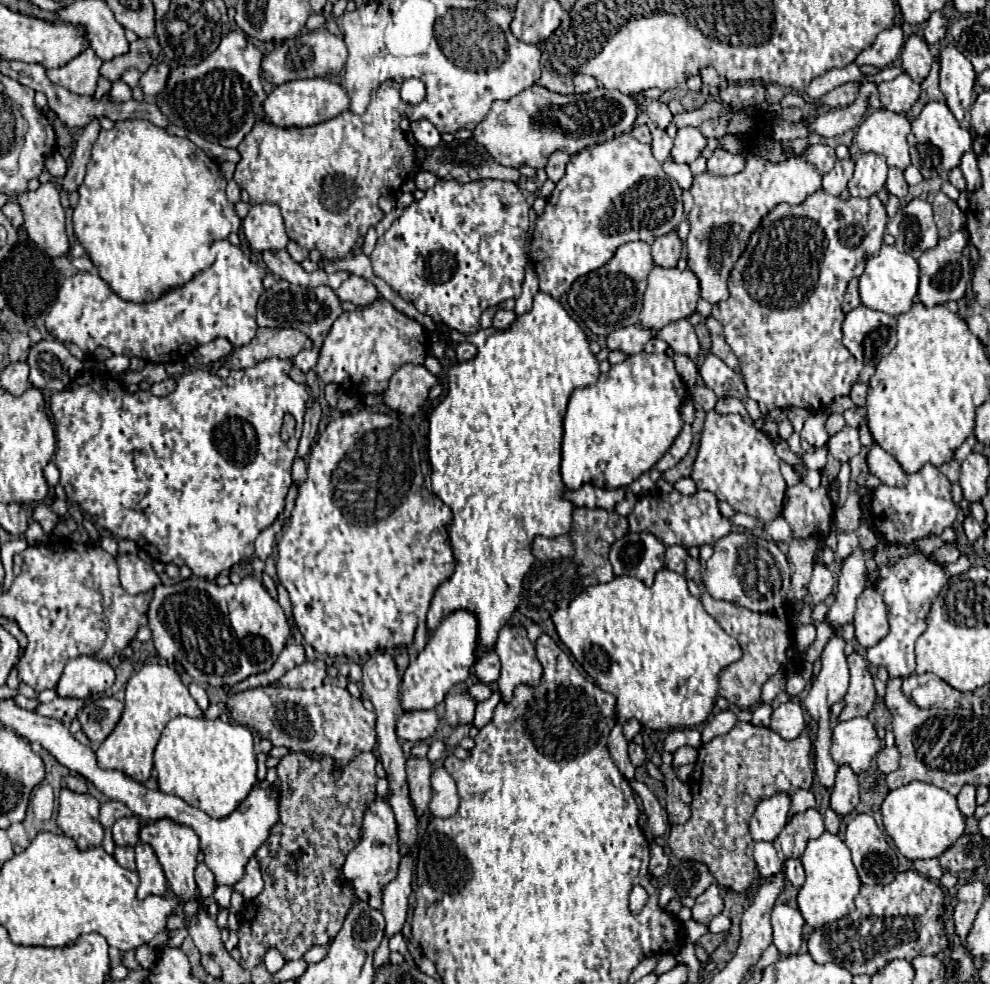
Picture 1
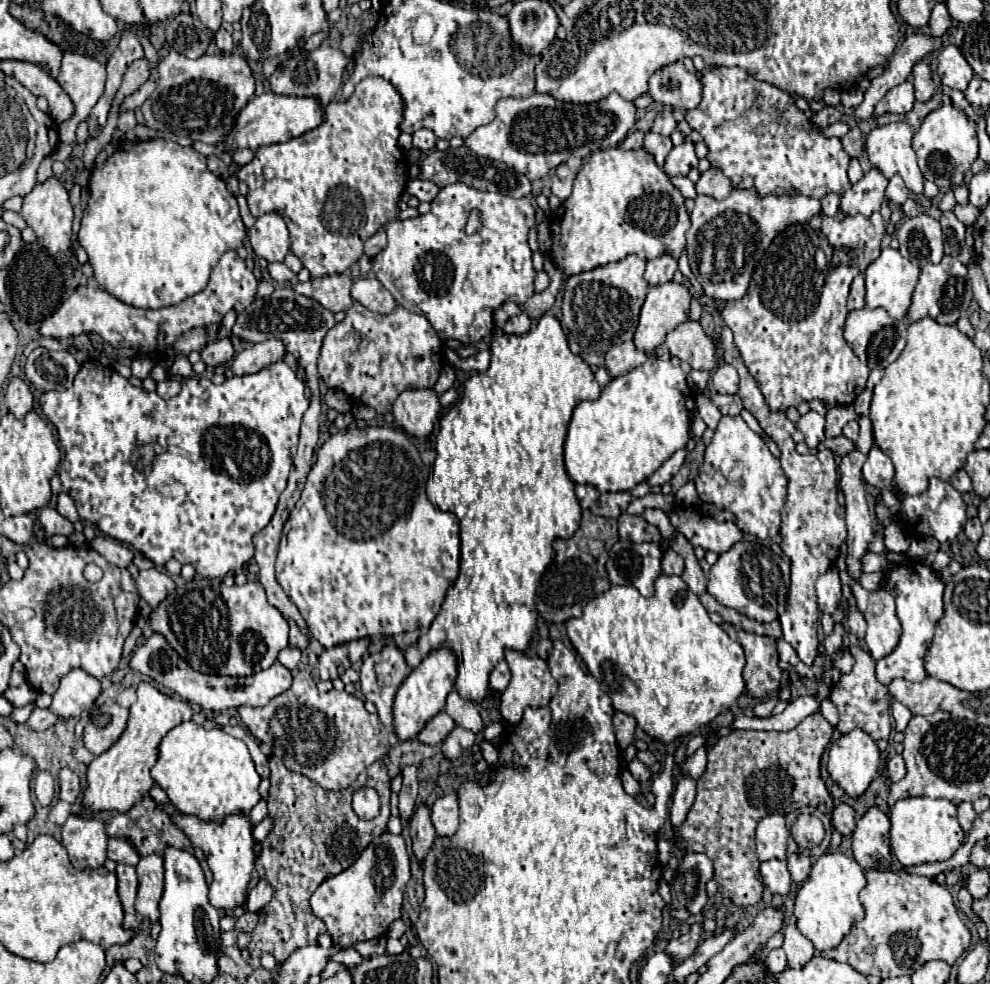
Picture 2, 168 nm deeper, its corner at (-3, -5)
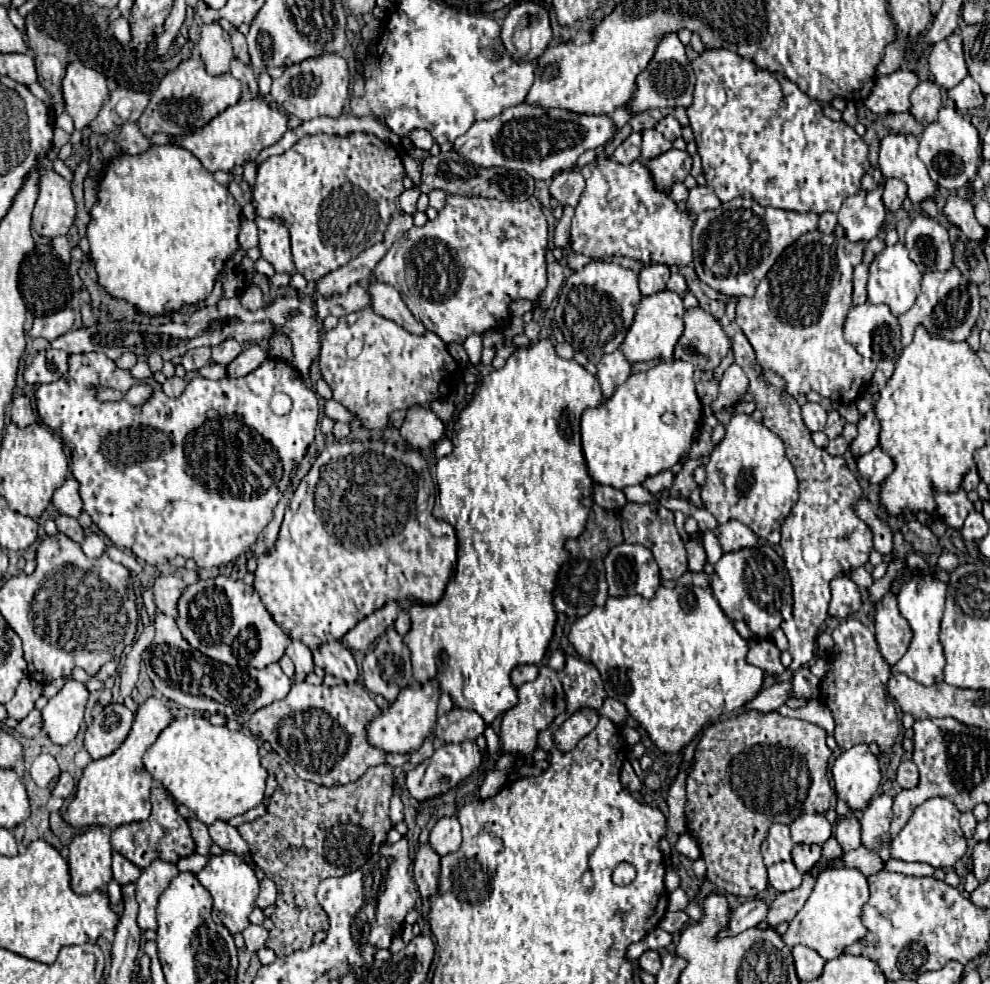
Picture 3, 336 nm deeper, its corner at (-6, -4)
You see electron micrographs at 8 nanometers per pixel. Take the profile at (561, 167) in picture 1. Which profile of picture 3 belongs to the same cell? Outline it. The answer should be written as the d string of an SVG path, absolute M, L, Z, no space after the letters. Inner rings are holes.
M580 170L558 172L550 184L550 196L556 198L562 206L576 206L584 192L584 176Z

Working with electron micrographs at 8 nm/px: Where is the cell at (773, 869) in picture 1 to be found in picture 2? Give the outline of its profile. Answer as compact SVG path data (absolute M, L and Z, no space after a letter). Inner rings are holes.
M787 859L763 861L761 863L761 877L763 877L763 883L771 889L771 893L777 893L777 895L789 893L791 875L787 871Z

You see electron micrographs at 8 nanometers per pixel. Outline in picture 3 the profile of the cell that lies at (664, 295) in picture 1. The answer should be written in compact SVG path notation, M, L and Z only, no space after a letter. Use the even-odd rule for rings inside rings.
M664 290L654 296L642 298L638 312L634 316L634 324L630 326L630 332L626 334L626 340L622 342L622 348L620 348L622 354L626 356L626 360L630 360L632 364L634 362L648 362L654 358L670 360L674 346L684 330L682 316L684 316L684 306L682 306L682 298L676 292Z

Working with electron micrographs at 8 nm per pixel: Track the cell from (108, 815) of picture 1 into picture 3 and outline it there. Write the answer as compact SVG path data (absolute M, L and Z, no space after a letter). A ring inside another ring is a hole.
M154 784L154 788L152 788L150 818L144 822L132 822L132 824L124 824L124 826L116 828L110 836L110 842L112 842L114 852L122 854L138 868L148 868L150 862L154 862L154 860L166 860L170 864L178 864L180 858L186 858L196 852L196 844L192 840L188 822L176 812L174 802L170 800L168 792L160 784Z

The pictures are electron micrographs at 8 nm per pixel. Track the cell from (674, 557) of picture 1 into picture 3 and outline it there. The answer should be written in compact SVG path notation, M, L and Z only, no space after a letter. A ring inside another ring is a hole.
M628 502L626 508L620 511L621 528L624 532L624 542L628 544L642 544L650 548L662 580L678 580L686 570L688 570L688 558L686 558L686 548L684 540L680 538L676 526L674 526L674 512L664 508L658 502L648 502L648 504L632 504Z

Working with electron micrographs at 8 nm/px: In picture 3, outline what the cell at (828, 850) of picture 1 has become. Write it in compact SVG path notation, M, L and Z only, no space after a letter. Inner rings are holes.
M832 868L832 870L820 872L810 898L806 900L802 910L796 914L796 918L790 922L790 928L784 934L784 942L790 948L796 944L804 944L816 950L824 960L834 960L842 956L846 946L866 936L866 928L860 920L862 906L866 904L866 900L868 900L868 882L860 870Z

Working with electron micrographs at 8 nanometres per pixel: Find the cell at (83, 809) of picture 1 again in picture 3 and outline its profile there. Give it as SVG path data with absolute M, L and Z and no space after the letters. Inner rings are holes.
M94 826L74 836L68 848L70 848L68 866L72 890L76 894L104 890L112 880L110 836L100 826Z

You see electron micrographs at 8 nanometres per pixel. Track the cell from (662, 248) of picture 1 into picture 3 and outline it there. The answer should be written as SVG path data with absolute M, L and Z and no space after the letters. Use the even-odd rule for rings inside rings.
M652 264L644 270L640 270L638 288L640 288L642 296L652 296L666 288L668 278L670 278L670 270L666 264Z

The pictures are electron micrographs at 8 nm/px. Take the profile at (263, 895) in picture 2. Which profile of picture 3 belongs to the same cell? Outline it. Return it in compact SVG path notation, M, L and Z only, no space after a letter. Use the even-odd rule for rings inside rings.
M264 878L260 882L260 894L258 894L258 900L256 900L256 906L258 908L266 908L270 904L276 902L276 886L270 878Z

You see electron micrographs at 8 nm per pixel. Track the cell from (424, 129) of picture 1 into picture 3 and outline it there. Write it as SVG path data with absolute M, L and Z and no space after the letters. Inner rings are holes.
M414 130L414 132L410 132L408 138L412 140L412 144L414 144L416 148L422 148L422 150L430 150L432 144L434 144L430 132L426 132L426 130Z

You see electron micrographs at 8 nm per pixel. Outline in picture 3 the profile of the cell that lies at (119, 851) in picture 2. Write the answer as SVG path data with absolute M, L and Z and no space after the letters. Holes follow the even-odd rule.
M116 852L112 854L112 872L114 872L114 880L116 880L120 886L132 884L132 882L136 882L138 876L140 876L140 870L138 870L132 862L128 862L124 856L116 854Z

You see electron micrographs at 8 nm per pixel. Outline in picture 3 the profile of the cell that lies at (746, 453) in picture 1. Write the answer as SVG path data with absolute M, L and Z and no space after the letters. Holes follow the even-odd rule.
M748 414L732 416L726 436L710 454L706 468L708 476L702 486L704 508L718 524L734 518L754 530L758 538L766 538L772 530L778 530L798 500L798 480L784 454L782 440Z

